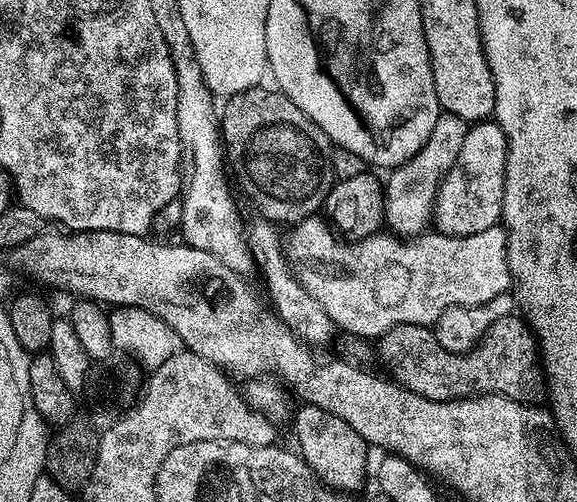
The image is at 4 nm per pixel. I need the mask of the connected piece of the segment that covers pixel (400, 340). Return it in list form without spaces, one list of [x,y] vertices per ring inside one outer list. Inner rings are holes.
[[[518,314],[492,322],[469,352],[444,350],[444,346],[436,342],[433,331],[421,324],[398,324],[377,337],[376,344],[378,360],[386,367],[385,375],[401,388],[429,400],[460,400],[468,396],[497,394],[530,402],[535,399],[534,387],[540,384],[536,375],[534,333]]]

